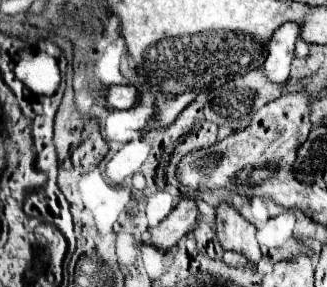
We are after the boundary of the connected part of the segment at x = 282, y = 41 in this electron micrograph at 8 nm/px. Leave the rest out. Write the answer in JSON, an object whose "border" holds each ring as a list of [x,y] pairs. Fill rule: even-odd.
{"border":[[[285,23],[271,35],[267,43],[267,59],[261,67],[269,83],[283,85],[289,79],[289,65],[293,61],[293,49],[297,39],[299,39],[299,27],[293,23]]]}

